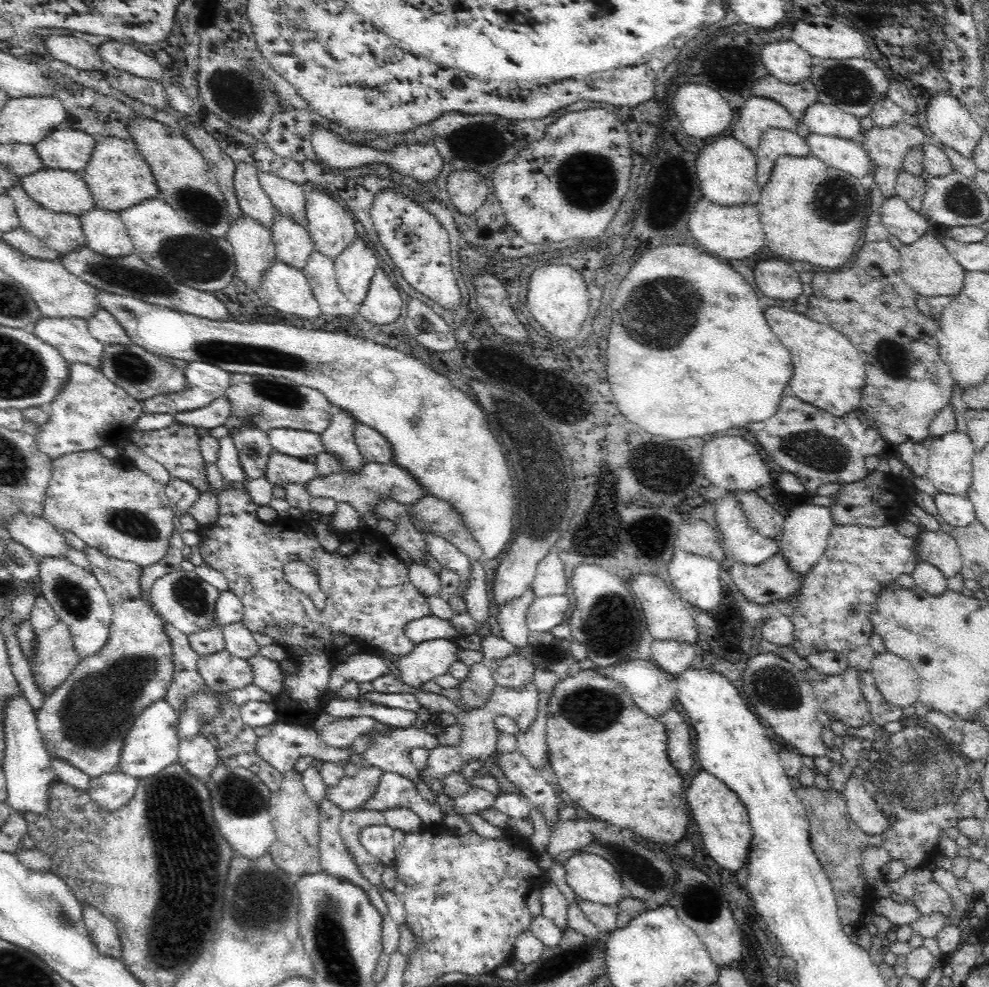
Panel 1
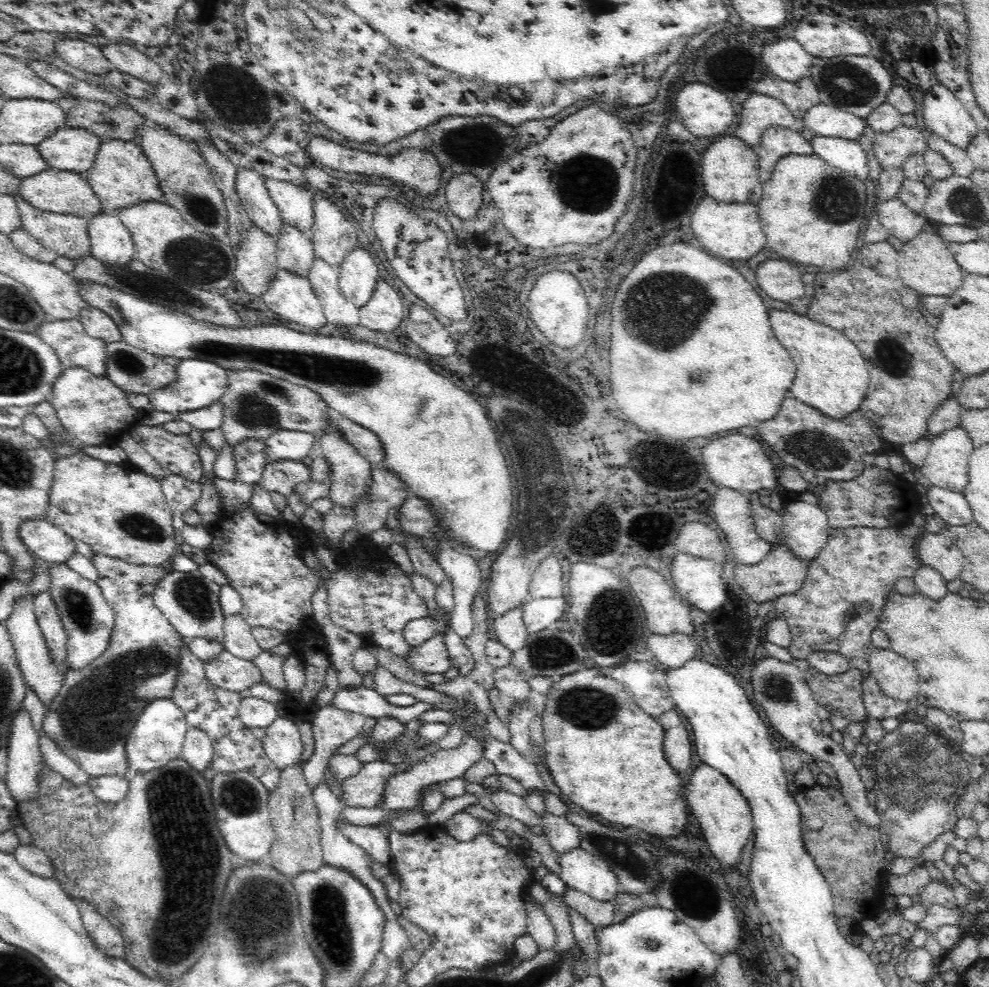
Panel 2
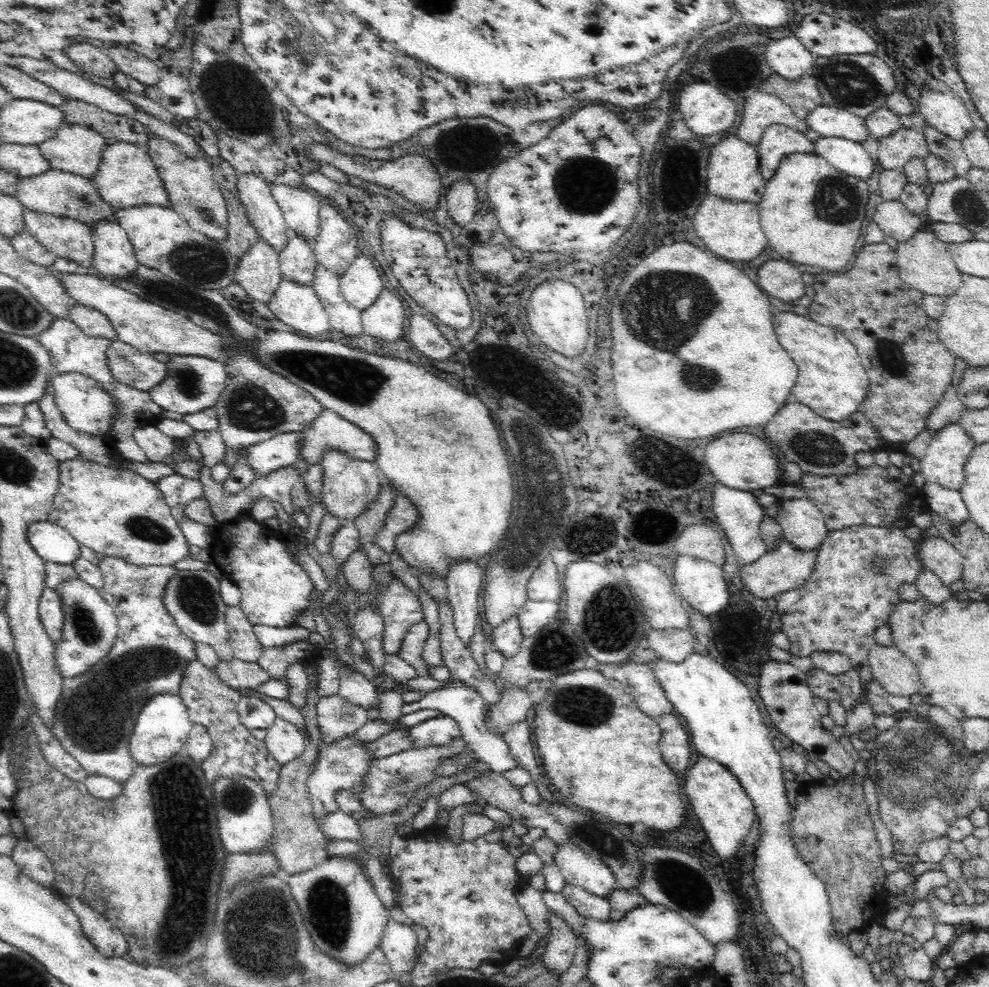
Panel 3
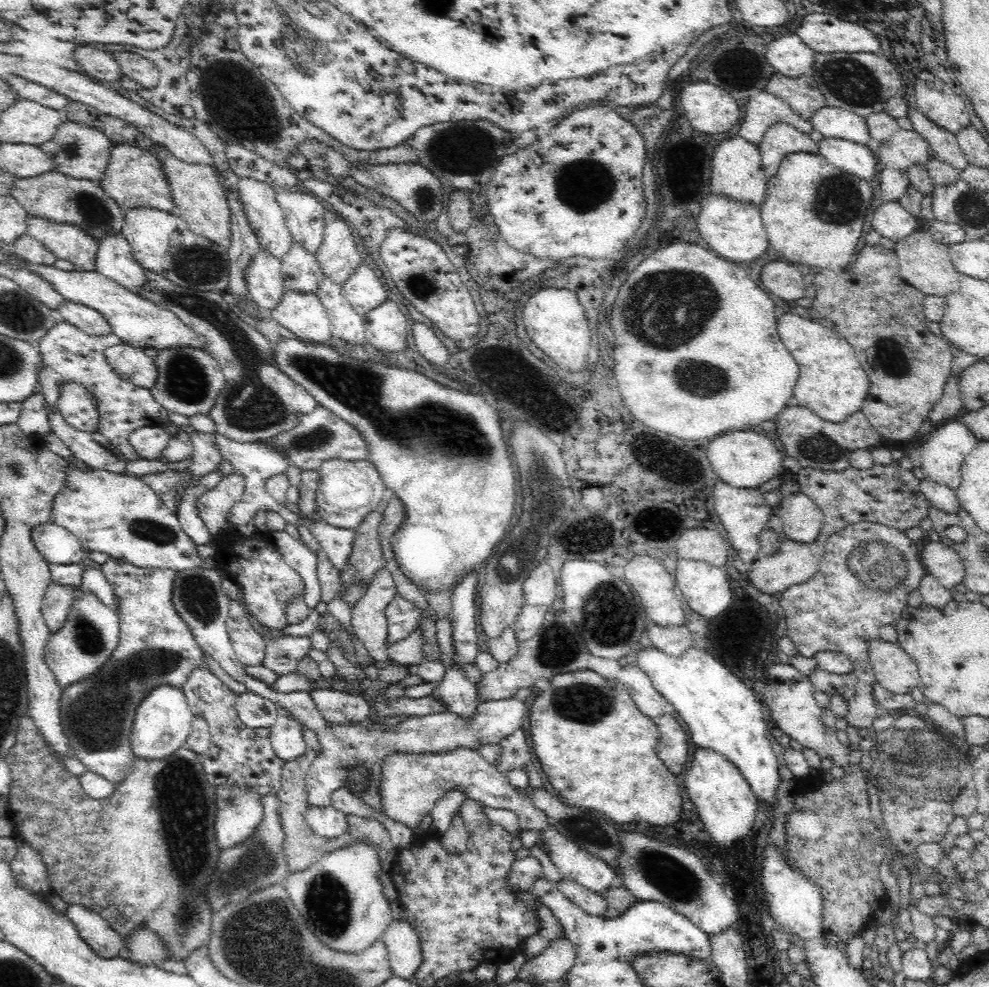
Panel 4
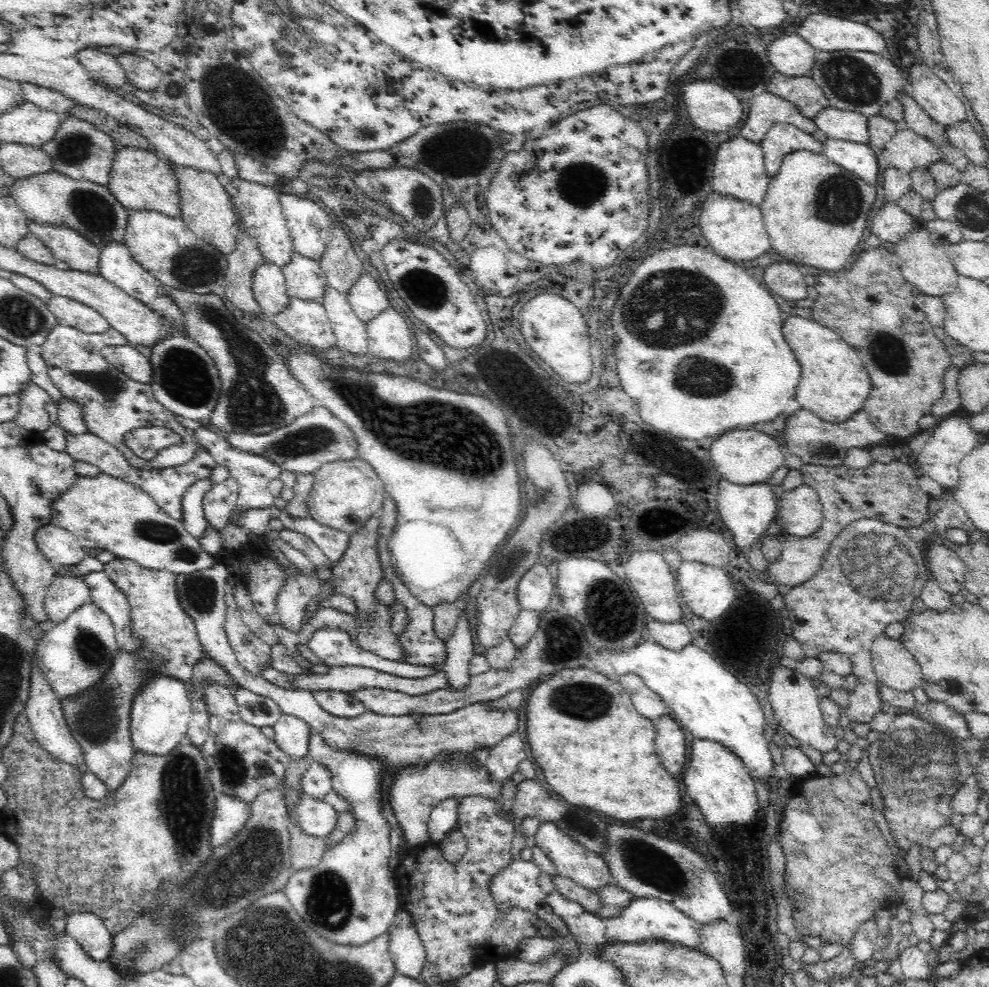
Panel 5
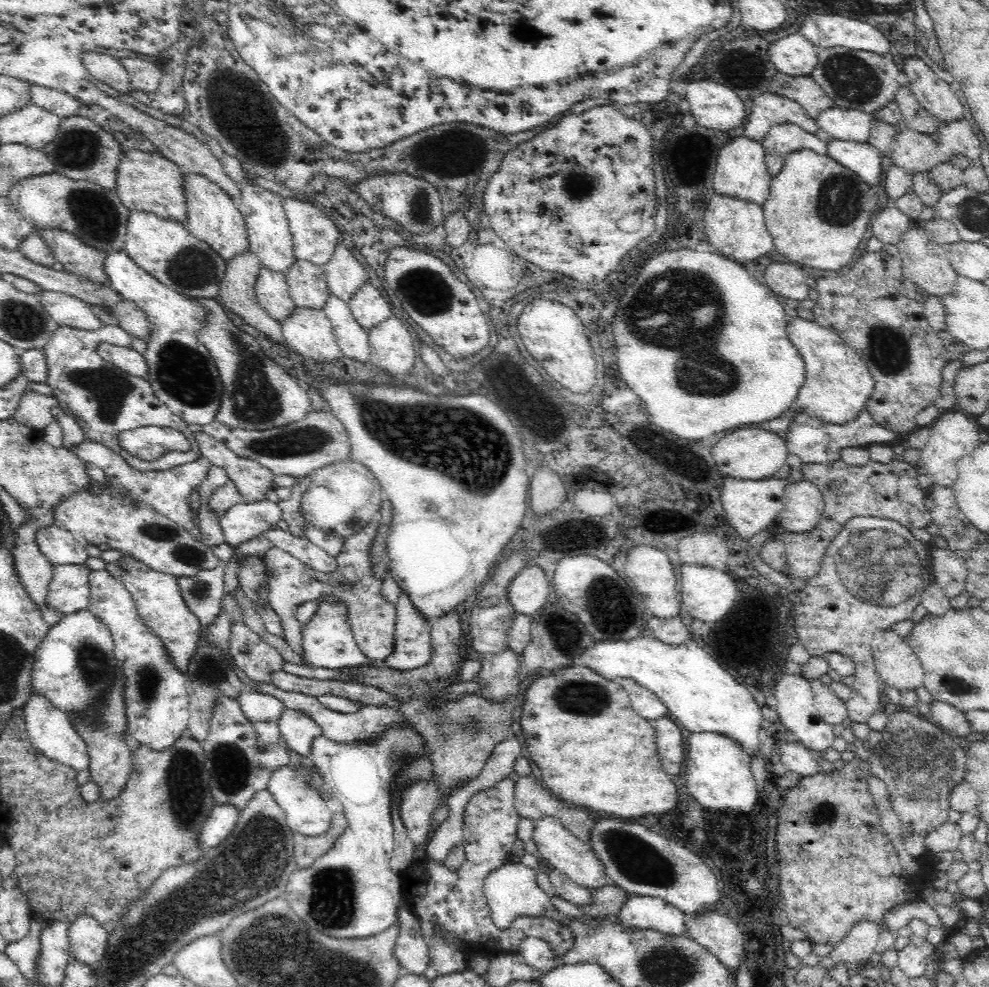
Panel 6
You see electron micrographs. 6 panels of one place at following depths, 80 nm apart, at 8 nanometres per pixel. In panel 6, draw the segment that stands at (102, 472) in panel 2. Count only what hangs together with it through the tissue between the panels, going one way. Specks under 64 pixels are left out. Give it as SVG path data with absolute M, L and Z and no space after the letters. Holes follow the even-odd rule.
M95 483L90 484L85 491L74 493L55 508L55 525L68 530L76 539L76 542L79 542L83 547L94 544L121 550L123 554L130 555L132 558L143 562L152 570L172 574L176 578L190 578L196 576L201 570L212 570L223 565L222 561L212 553L211 547L208 547L202 541L196 540L184 527L172 522L172 519L156 513L152 507L148 507L148 505L134 507L130 503L124 503L118 495L110 495L106 491L106 485L101 495L92 495L91 489L93 488L95 488Z

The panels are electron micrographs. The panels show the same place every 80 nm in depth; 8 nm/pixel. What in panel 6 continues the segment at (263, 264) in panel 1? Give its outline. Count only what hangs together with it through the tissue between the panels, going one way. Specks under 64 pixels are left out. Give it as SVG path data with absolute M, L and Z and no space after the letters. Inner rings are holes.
M261 267L255 293L264 310L280 324L297 309L290 296L286 277L278 272Z

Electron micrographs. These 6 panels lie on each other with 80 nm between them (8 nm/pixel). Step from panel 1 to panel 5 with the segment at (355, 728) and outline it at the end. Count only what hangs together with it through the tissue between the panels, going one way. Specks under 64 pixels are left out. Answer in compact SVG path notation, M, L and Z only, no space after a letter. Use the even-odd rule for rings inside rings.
M316 690L311 693L325 712L339 718L355 718L366 711L364 704L348 694L334 690Z

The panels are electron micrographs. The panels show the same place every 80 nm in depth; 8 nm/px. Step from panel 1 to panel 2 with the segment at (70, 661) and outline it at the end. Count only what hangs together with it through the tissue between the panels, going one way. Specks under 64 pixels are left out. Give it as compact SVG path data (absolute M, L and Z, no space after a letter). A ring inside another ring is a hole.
M49 590L37 594L34 606L40 630L42 630L51 657L60 670L64 671L66 656L66 633L57 606Z

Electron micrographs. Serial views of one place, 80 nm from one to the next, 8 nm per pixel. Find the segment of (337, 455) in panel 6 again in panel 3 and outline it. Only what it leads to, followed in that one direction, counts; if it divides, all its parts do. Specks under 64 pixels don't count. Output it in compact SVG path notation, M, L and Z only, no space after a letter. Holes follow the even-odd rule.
M320 410L316 418L312 418L310 426L302 428L298 433L298 458L302 458L308 466L318 465L323 459L324 453L328 451L338 451L351 459L373 462L376 458L376 445L372 442L372 437L358 426L342 418L331 410Z

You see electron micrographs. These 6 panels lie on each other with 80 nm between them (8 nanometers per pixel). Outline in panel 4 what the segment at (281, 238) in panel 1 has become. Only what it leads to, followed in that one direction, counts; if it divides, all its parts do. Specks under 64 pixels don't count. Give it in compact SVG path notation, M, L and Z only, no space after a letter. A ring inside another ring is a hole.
M292 243L290 252L281 261L281 273L285 290L317 295L325 277L315 256L298 243Z

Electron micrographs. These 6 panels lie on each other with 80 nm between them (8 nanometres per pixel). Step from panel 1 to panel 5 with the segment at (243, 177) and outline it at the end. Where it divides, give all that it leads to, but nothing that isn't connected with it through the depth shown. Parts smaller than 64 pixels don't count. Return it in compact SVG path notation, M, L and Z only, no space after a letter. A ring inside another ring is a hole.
M240 178L234 182L234 186L238 190L237 203L239 206L236 210L238 210L243 222L242 228L256 243L263 261L268 261L268 263L283 269L292 260L294 251L293 238L289 233L280 203L280 189L248 182Z

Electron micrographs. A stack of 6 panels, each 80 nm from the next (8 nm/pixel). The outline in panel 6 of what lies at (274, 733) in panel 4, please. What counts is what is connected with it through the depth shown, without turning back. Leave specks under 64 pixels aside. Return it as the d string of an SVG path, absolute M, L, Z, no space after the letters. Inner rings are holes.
M285 709L277 723L282 744L292 754L310 756L312 742L324 734L311 712Z

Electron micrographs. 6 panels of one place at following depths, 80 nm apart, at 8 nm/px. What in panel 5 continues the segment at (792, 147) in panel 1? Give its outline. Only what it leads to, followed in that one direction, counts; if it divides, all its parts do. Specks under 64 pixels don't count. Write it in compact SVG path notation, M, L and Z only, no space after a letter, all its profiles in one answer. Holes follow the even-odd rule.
M787 123L773 125L759 144L763 150L765 171L771 177L780 170L782 158L792 151L804 149L819 155L823 152L822 142Z

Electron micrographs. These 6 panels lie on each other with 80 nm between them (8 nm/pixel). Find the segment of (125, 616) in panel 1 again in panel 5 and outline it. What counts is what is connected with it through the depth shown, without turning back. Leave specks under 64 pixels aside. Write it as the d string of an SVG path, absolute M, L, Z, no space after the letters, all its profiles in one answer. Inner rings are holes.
M116 558L103 566L103 570L127 594L131 606L131 619L133 631L143 638L143 647L135 653L118 651L114 654L112 668L104 676L104 682L96 684L92 689L86 689L76 700L68 700L61 704L68 729L72 737L84 751L85 764L89 771L96 775L104 785L106 792L111 793L123 785L128 773L132 770L132 757L135 750L132 749L130 733L130 714L133 699L145 681L149 678L149 672L156 671L158 675L168 675L180 679L188 684L192 677L193 667L196 662L204 656L204 650L199 641L195 622L188 616L183 606L180 606L179 593L177 590L176 575L167 570L150 570L148 567L140 566L127 558Z

